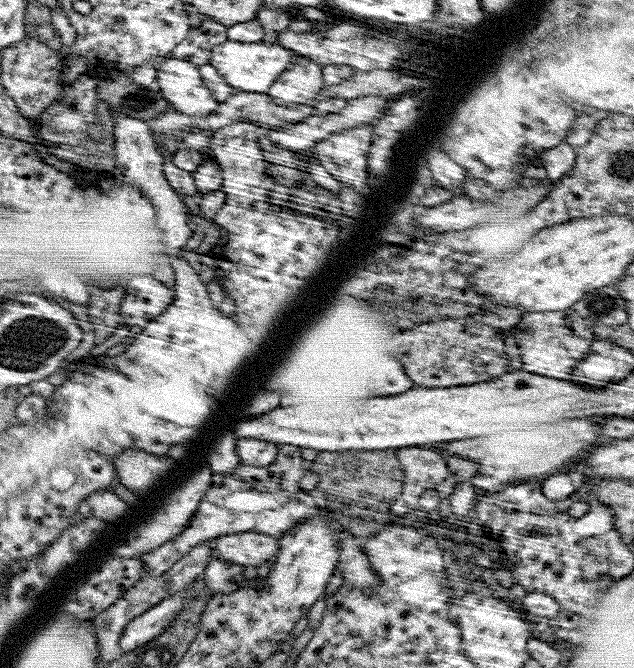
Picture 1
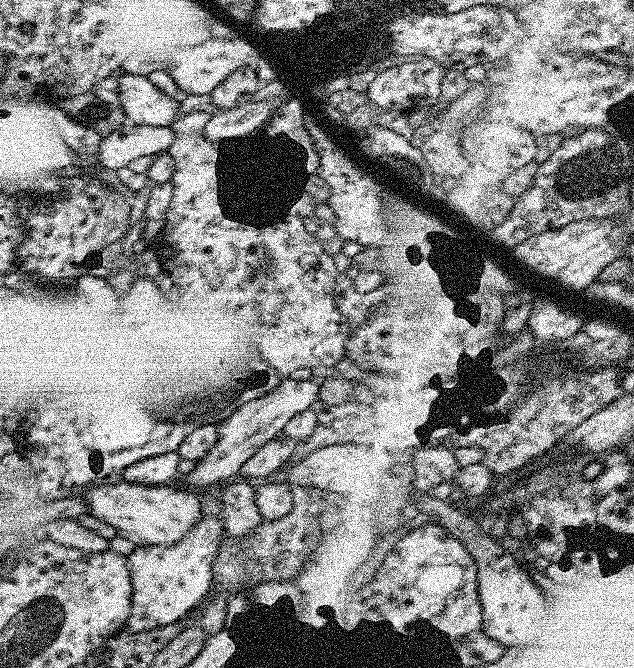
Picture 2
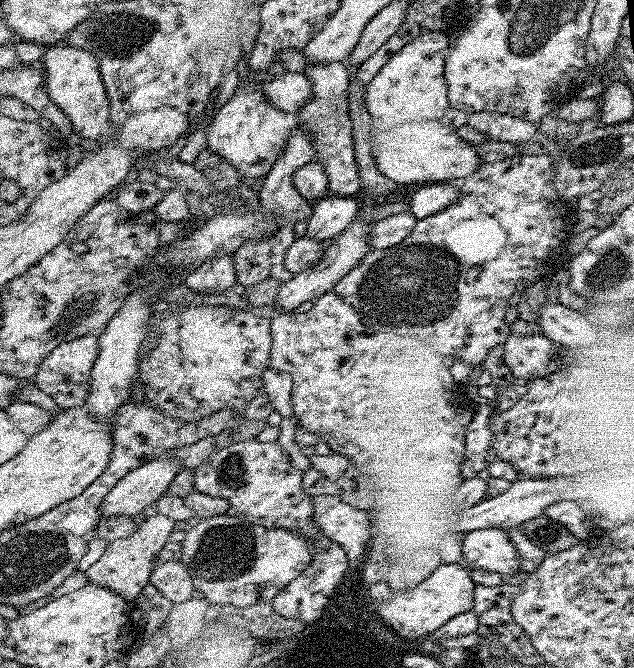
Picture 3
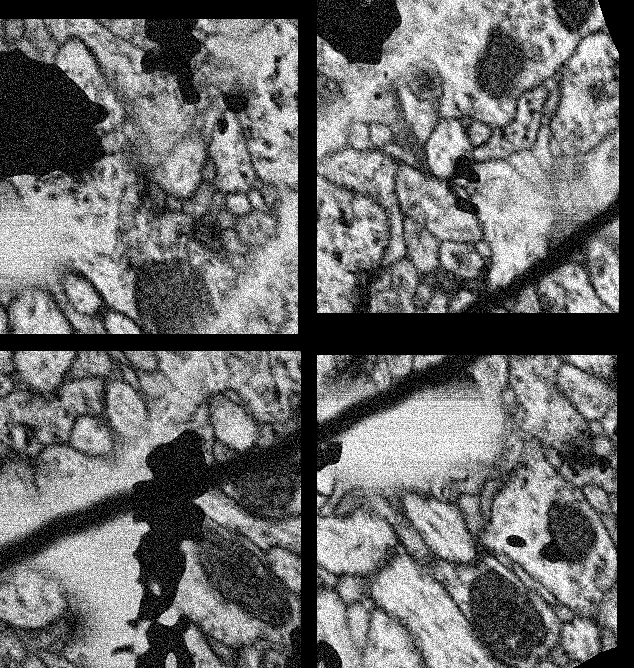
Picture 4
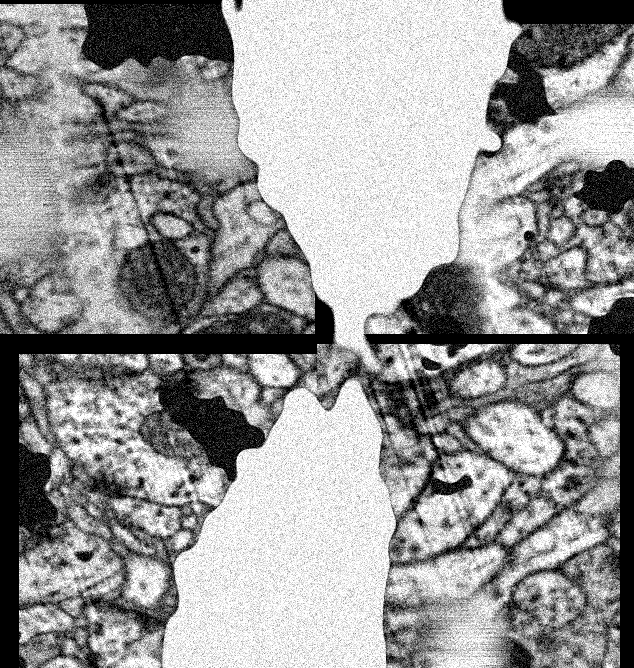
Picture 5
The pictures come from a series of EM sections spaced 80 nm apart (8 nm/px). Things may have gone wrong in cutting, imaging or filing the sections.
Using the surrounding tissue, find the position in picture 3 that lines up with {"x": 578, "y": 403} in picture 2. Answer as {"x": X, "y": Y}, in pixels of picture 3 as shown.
{"x": 41, "y": 276}

